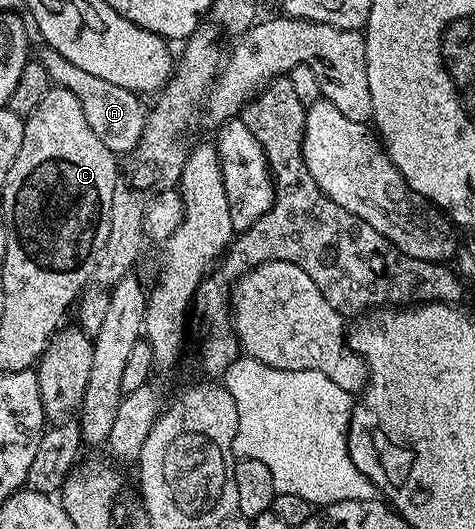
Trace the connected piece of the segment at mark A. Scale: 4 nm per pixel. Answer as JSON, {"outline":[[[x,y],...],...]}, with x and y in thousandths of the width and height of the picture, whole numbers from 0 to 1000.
{"outline":[[[91,85],[88,96],[76,102],[78,115],[93,121],[93,136],[101,136],[107,157],[126,166],[143,166],[160,189],[168,189],[168,204],[177,204],[177,221],[194,250],[211,257],[219,280],[227,280],[242,295],[263,295],[286,280],[295,257],[307,240],[309,202],[299,202],[301,187],[280,170],[253,166],[244,159],[227,159],[227,151],[211,151],[211,144],[194,144],[160,121],[135,113],[126,98],[118,98],[107,87]]]}

